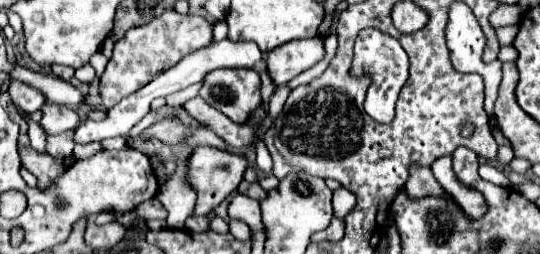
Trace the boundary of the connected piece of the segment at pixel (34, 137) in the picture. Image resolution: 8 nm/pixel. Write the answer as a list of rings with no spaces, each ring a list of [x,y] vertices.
[[[16,108],[18,112],[20,112],[20,116],[28,122],[28,136],[30,136],[30,144],[32,144],[32,148],[36,148],[36,150],[44,150],[44,132],[42,132],[42,126],[38,124],[38,122],[34,122],[34,120],[30,120],[28,118],[28,112],[22,112],[22,108]]]

